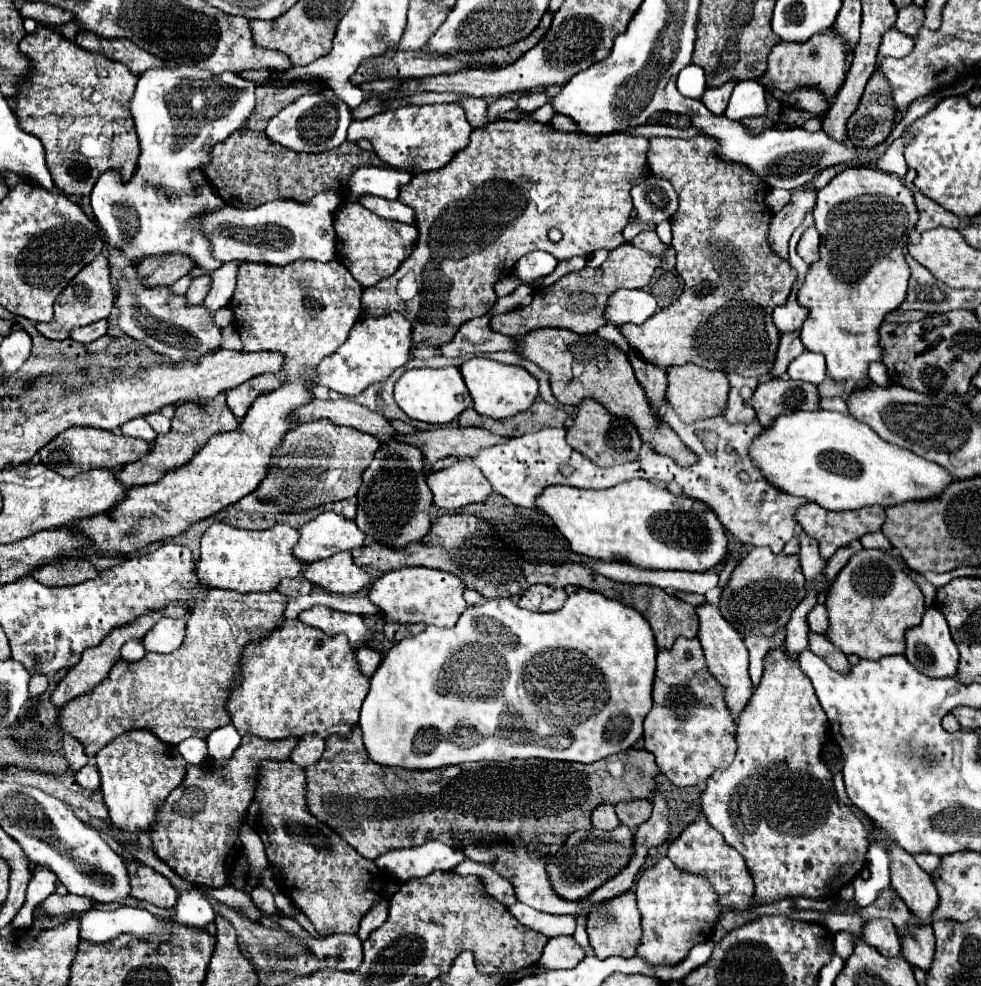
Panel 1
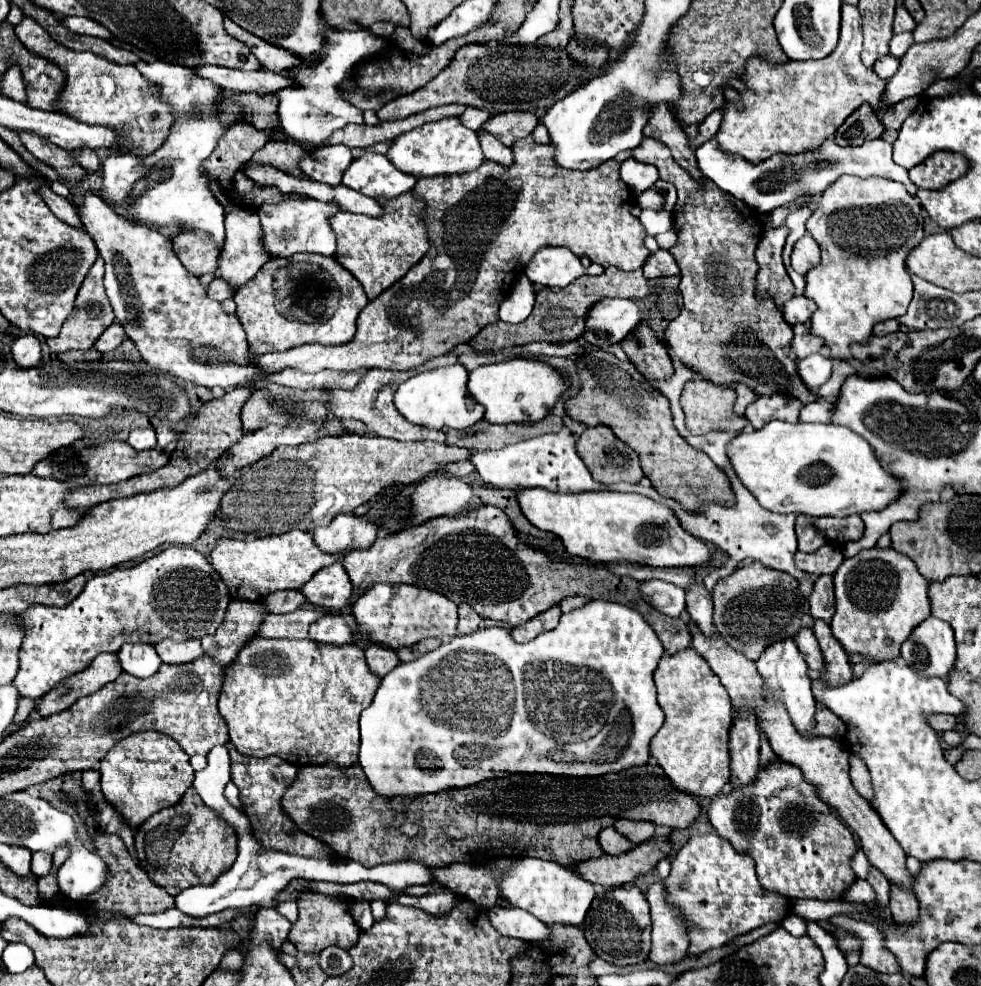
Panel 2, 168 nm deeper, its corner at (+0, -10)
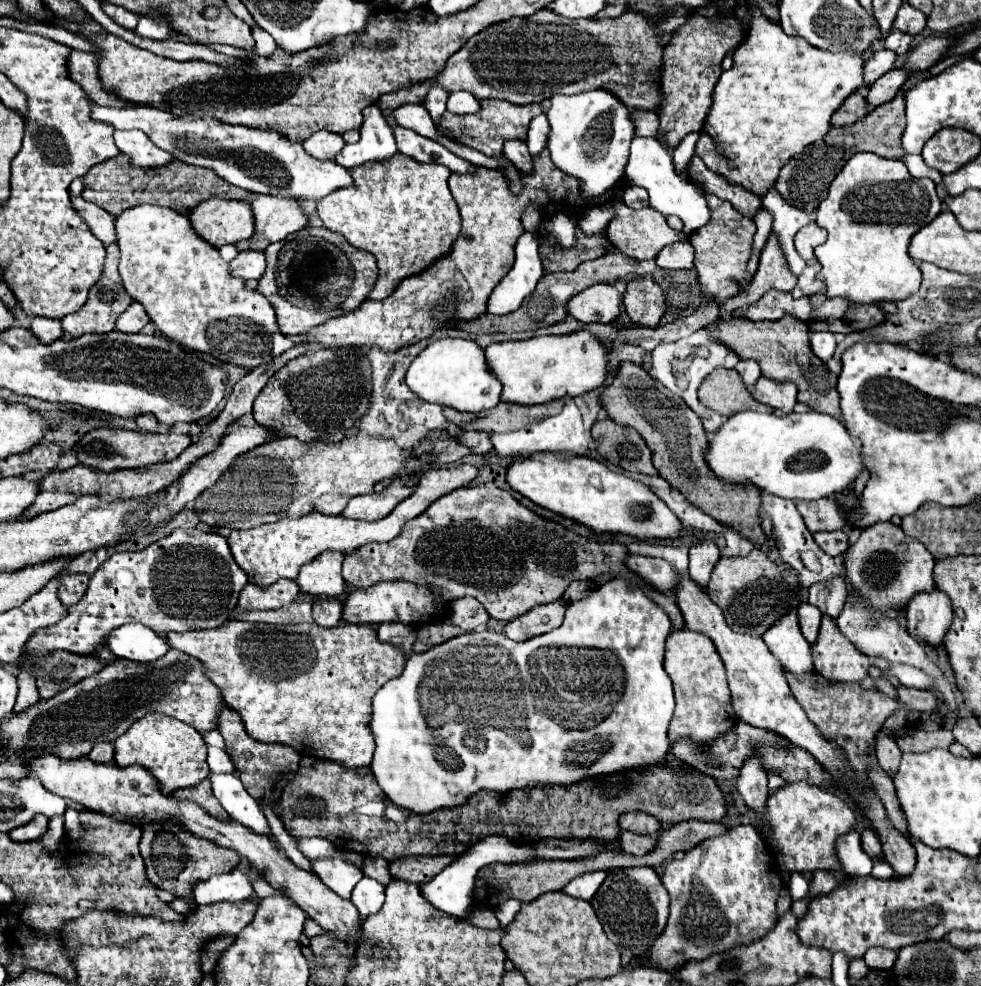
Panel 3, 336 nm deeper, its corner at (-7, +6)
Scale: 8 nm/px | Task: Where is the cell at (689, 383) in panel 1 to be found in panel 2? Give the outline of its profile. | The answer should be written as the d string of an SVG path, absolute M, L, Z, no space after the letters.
M691 380L681 394L685 426L693 434L707 434L711 430L741 432L747 420L733 412L733 402L733 388L717 386L707 380Z

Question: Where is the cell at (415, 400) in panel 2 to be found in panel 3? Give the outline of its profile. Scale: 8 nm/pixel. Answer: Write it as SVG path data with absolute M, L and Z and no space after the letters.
M442 338L434 340L424 352L420 352L408 368L406 382L414 394L422 400L452 406L460 412L482 412L494 408L500 402L502 384L492 374L484 350L474 340Z

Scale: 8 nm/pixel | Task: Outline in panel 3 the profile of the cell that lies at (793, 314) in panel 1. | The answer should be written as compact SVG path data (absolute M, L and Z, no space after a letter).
M818 262L808 264L808 266L804 268L804 272L798 276L796 288L792 290L792 296L794 296L794 298L812 296L812 294L816 294L816 292L824 292L824 282L816 278L816 272L820 272L820 264L818 264Z

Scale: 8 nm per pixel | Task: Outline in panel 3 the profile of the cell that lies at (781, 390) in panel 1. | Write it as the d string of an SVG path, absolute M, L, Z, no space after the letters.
M760 376L758 384L754 384L752 388L752 396L754 400L772 406L776 412L782 414L790 414L794 404L796 404L796 386L792 382L778 382L766 376Z

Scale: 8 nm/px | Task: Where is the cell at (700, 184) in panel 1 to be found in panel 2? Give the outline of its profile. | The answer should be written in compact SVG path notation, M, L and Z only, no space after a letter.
M643 138L643 142L633 150L633 158L655 166L659 170L659 178L675 184L679 196L673 210L673 230L677 232L679 240L669 252L681 268L679 290L683 294L683 310L675 320L669 322L663 342L673 354L673 358L685 364L687 368L695 368L697 374L701 374L705 380L713 384L745 384L753 388L753 392L759 396L785 392L789 396L795 396L803 404L813 402L815 396L805 388L797 374L795 354L789 352L789 342L793 338L791 326L785 322L781 310L775 306L771 298L757 296L755 278L759 264L755 262L755 248L763 234L759 214L753 208L749 208L743 200L737 200L727 192L721 192L721 188L717 188L709 178L703 178L699 182L693 180L693 176L689 176L689 172L685 172L673 160L669 148L665 148L665 144L657 140Z

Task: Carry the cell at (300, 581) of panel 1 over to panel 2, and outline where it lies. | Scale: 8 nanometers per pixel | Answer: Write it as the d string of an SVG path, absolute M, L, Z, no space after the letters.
M281 590L281 592L273 592L265 598L265 608L269 612L275 612L275 614L287 614L287 612L293 612L297 608L301 608L305 604L305 596L299 592L299 590Z

